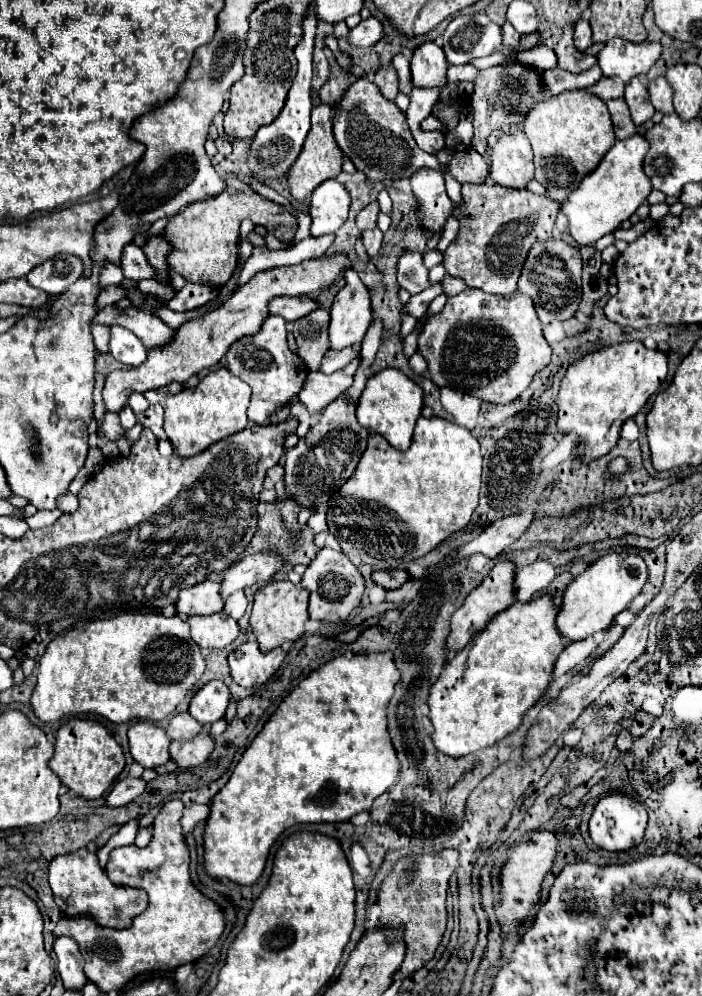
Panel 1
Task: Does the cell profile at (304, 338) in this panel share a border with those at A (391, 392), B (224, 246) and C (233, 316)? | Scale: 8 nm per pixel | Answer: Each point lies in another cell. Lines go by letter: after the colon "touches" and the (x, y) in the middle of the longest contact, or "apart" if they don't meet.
A: apart
B: apart
C: apart

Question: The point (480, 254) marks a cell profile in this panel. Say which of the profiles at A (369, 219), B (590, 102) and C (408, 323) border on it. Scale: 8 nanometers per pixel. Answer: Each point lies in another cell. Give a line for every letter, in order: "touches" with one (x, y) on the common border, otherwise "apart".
A: apart
B: touches (553, 199)
C: apart

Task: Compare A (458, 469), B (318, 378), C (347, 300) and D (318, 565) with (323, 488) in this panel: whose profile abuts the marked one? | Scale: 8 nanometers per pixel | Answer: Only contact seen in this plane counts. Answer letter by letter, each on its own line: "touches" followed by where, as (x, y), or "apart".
A: touches (352, 473)
B: touches (344, 391)
C: touches (366, 332)
D: apart

